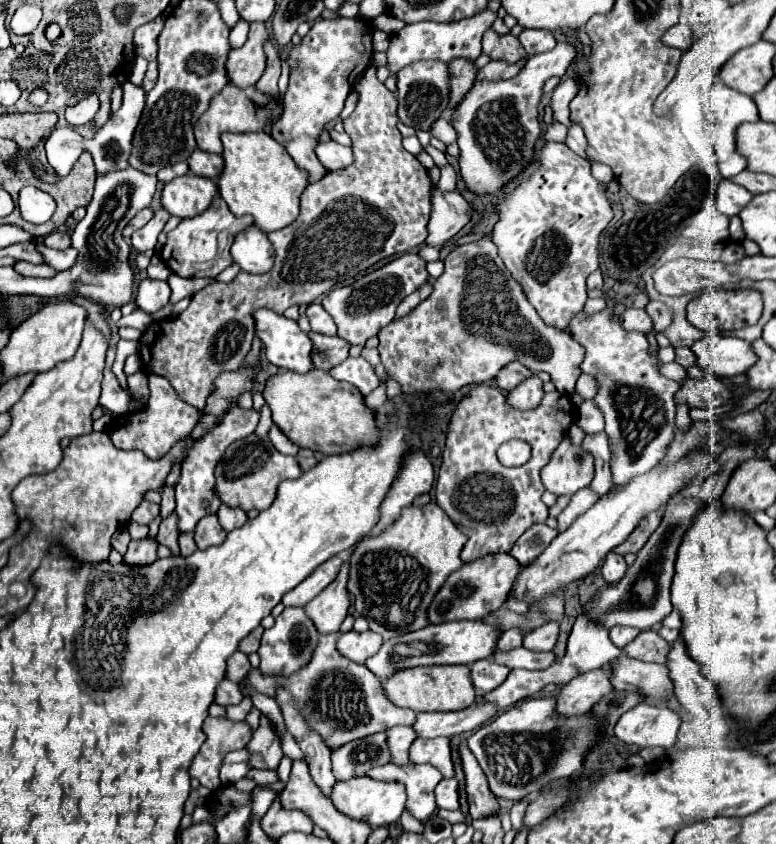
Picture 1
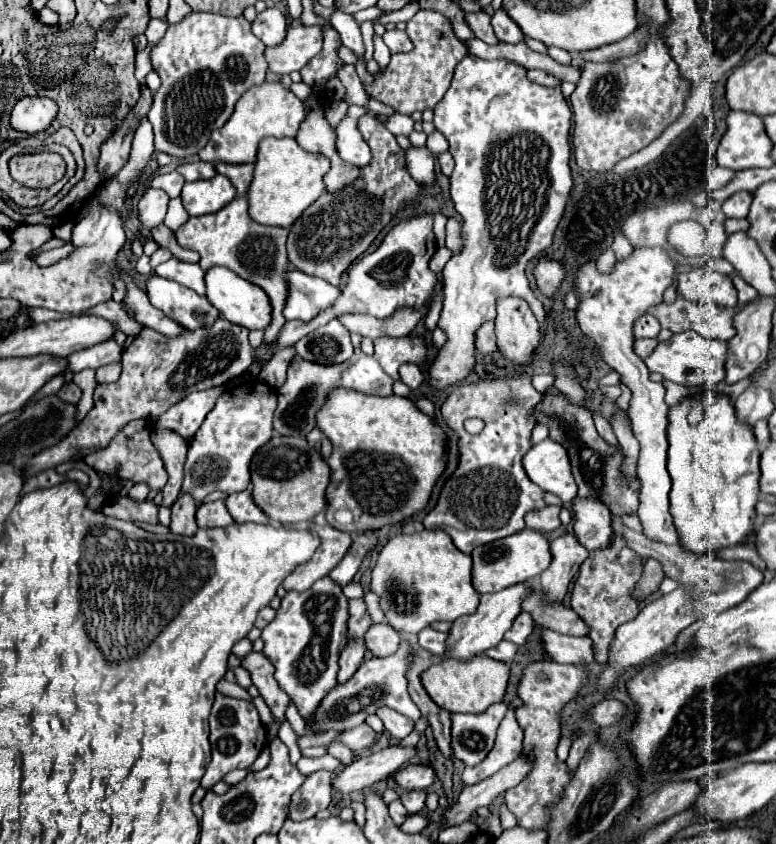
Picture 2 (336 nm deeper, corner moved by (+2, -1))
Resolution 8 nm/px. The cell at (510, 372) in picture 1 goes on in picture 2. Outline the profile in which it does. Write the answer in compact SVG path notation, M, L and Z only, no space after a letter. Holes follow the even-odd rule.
M486 321L484 325L480 325L480 329L476 331L476 341L474 341L476 349L486 355L492 353L496 349L496 335L494 335L494 321Z

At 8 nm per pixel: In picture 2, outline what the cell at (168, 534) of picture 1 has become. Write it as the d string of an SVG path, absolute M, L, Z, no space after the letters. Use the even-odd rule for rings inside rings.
M154 429L152 443L156 445L160 457L164 459L164 465L170 477L166 487L162 489L162 495L164 495L162 505L170 507L172 501L176 501L176 497L180 495L180 487L184 481L184 461L186 461L188 441L170 429Z

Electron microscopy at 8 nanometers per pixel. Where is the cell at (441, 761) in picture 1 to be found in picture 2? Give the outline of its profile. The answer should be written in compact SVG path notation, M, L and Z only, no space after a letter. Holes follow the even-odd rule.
M386 747L378 753L360 757L352 765L344 767L334 779L332 787L340 793L352 793L372 787L376 781L386 779L390 773L394 773L402 763L406 763L410 757L414 757L414 749L402 749L402 747Z

